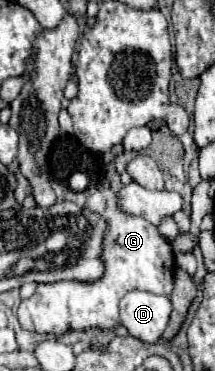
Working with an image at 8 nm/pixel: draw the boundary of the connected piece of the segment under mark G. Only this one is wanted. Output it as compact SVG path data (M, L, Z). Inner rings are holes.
M97 190L85 206L109 220L109 232L105 236L105 276L97 284L73 284L67 280L61 284L39 284L35 294L19 304L17 318L23 330L55 336L71 330L113 330L119 324L119 298L127 292L145 290L165 296L171 294L175 256L171 244L159 230L145 218L123 212L113 190Z

